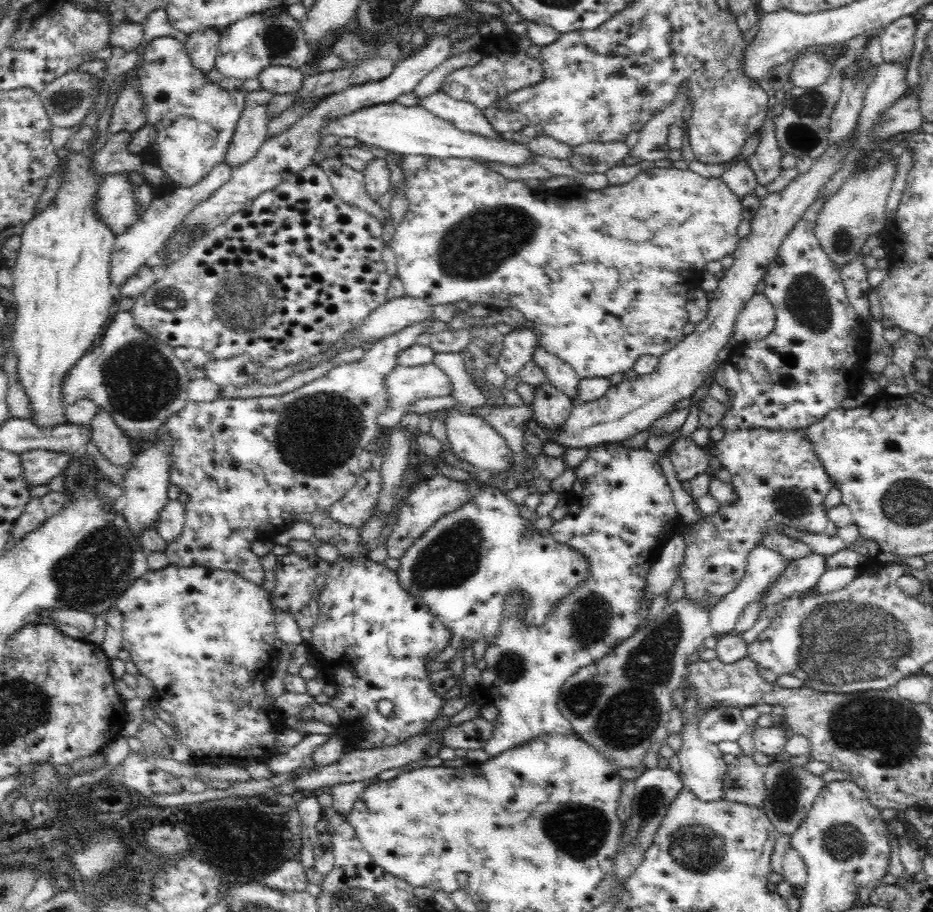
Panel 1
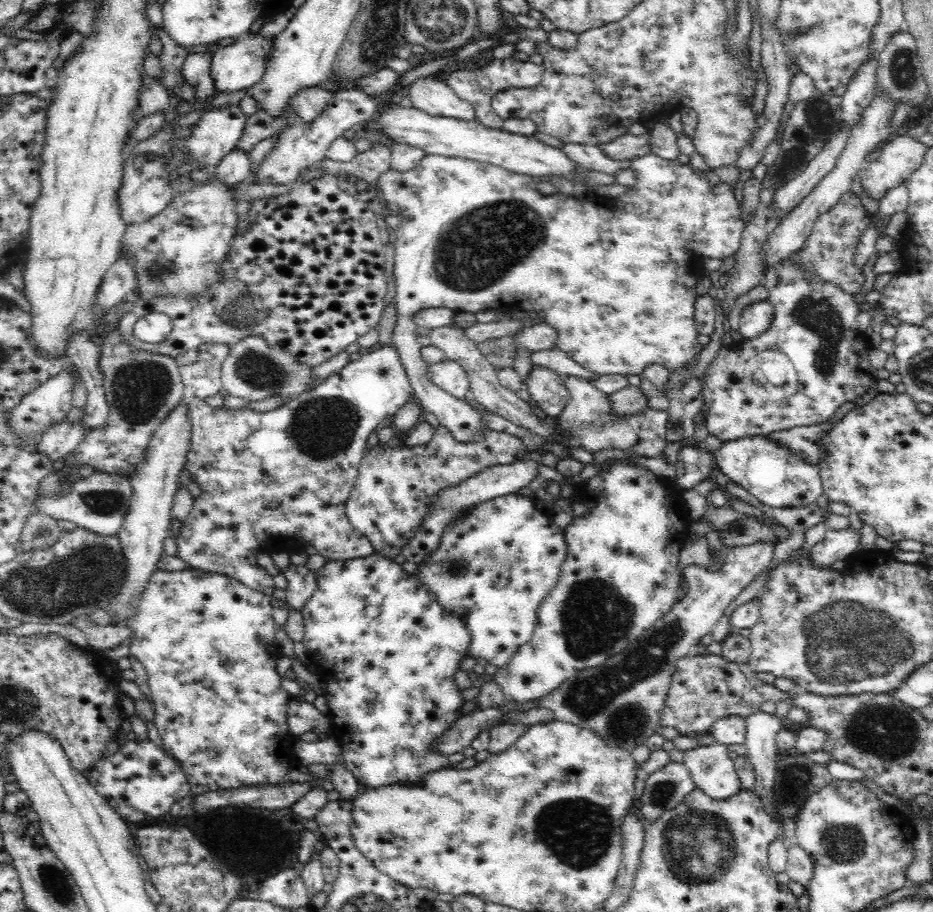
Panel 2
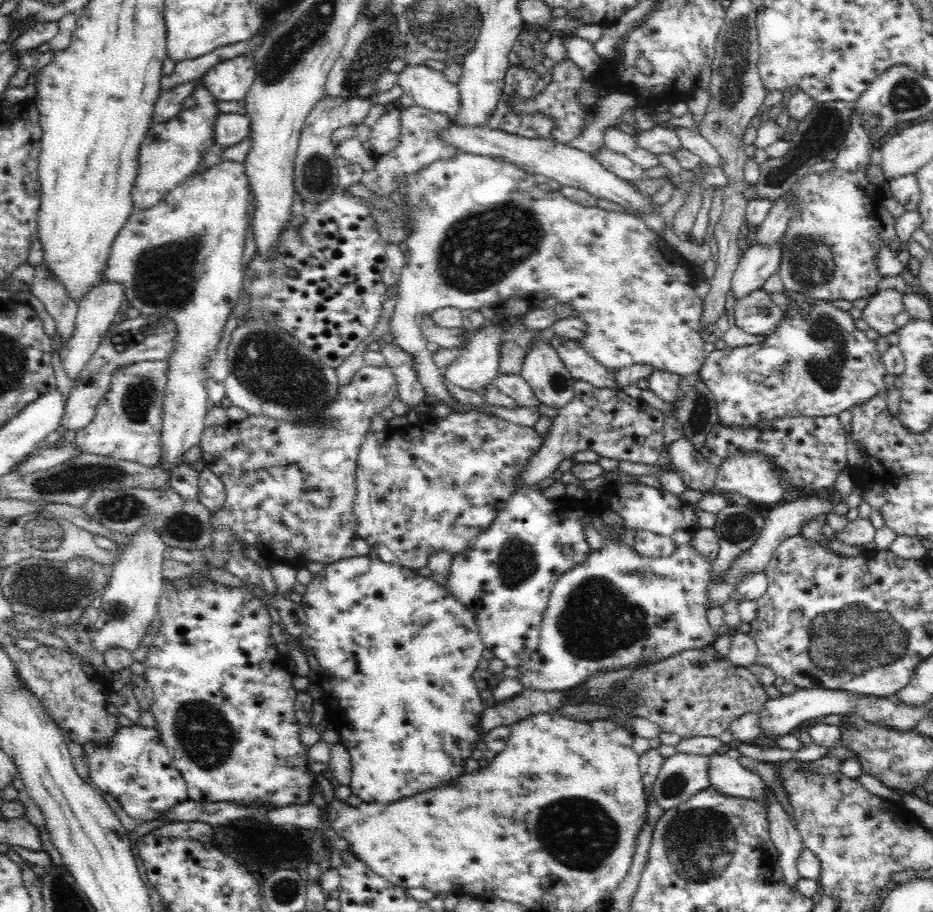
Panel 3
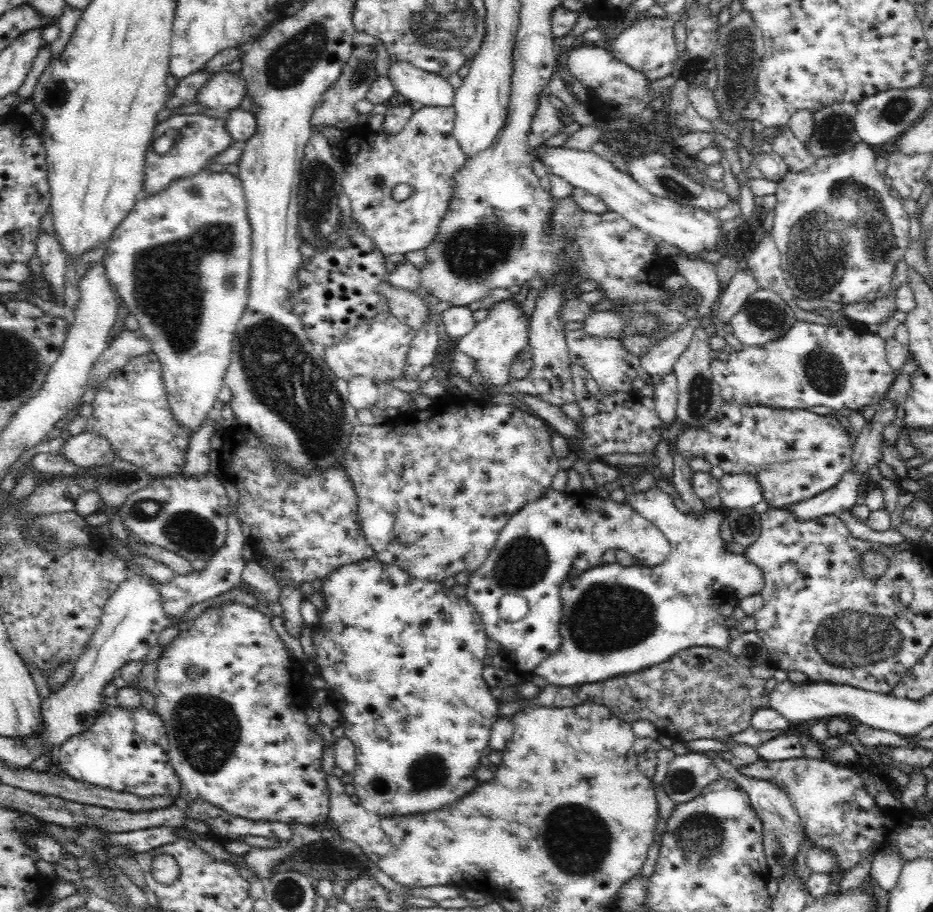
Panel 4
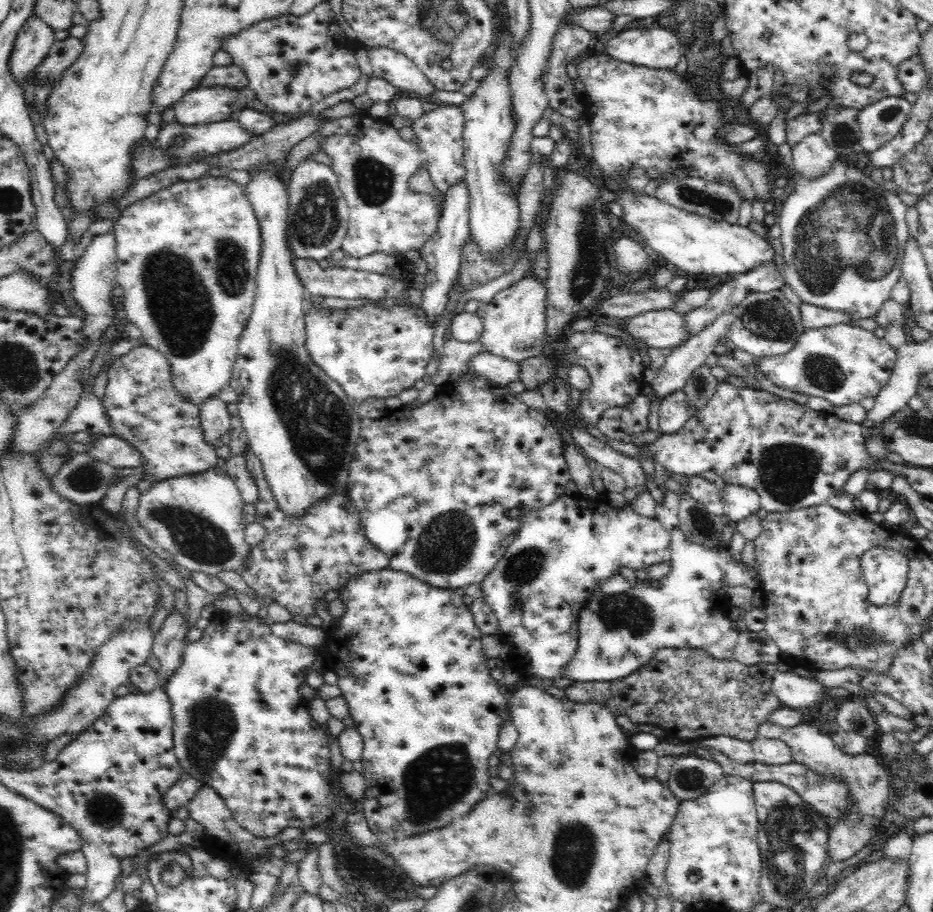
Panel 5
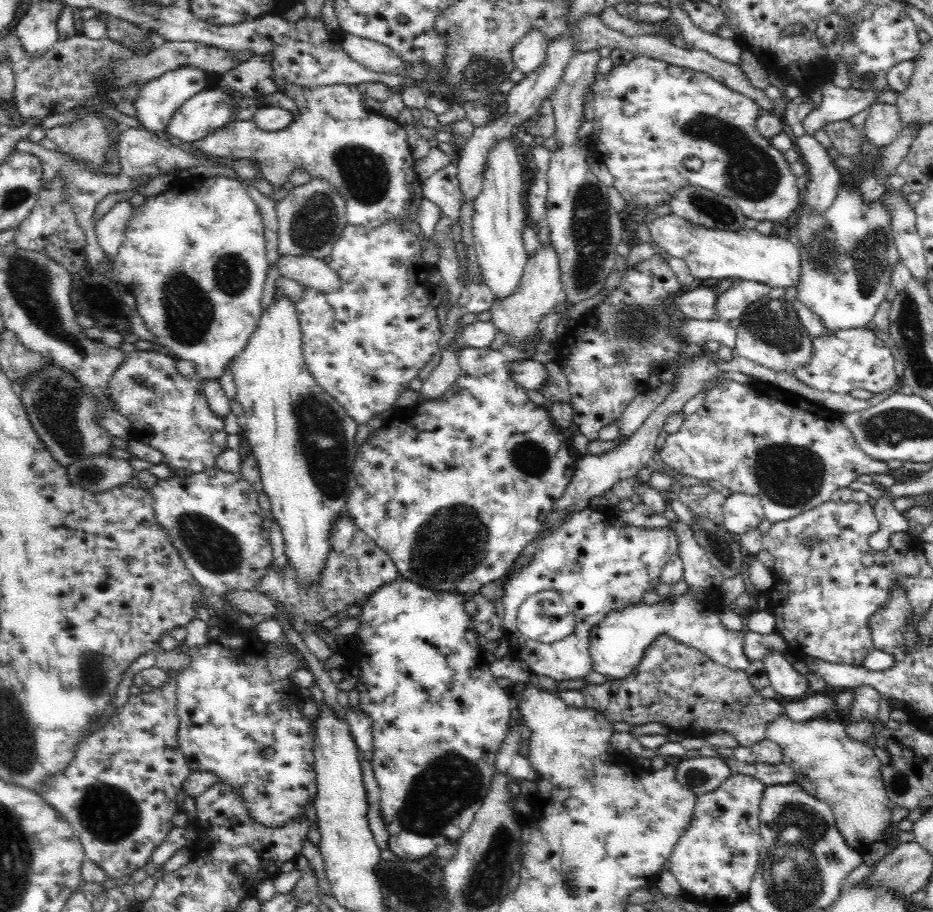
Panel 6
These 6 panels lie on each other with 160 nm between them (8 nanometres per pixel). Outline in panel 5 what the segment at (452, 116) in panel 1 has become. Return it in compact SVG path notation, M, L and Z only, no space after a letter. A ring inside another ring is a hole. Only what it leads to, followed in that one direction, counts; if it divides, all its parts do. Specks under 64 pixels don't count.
M389 48L367 49L368 67L373 77L382 78L398 91L406 91L433 100L437 90L406 55Z

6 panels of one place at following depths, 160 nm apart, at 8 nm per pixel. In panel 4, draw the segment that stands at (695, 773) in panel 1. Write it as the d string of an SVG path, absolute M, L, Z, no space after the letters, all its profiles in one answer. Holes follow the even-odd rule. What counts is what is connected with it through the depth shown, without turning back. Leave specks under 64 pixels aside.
M716 756L716 760L711 759L711 761L718 769L719 778L736 783L748 795L751 805L763 822L763 849L769 866L769 876L770 878L780 878L784 874L784 868L792 866L792 860L796 858L796 852L800 846L800 840L805 837L804 825L800 823L800 817L794 811L785 789L766 780L756 780L742 774L738 767L726 762L720 756Z

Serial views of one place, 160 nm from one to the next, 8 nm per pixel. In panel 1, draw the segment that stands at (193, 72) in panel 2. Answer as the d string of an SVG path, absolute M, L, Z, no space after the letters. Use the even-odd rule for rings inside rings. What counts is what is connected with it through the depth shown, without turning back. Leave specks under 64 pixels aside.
M206 26L204 30L194 30L185 36L184 45L187 47L193 65L202 73L209 73L215 66L221 31L215 26Z

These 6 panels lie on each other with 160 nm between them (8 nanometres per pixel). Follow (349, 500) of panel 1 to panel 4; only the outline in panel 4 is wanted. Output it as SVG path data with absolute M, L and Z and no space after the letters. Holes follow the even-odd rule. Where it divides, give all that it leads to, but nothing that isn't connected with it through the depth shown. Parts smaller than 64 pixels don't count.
M451 390L447 396L433 401L429 407L414 409L410 412L409 420L411 423L406 422L406 426L404 426L408 435L403 437L394 437L394 430L392 430L394 419L392 418L378 426L362 425L358 422L352 431L350 446L341 463L348 478L352 480L357 494L358 508L356 510L362 527L362 535L368 545L374 549L374 558L388 565L397 565L417 580L450 583L450 579L455 573L470 573L484 563L490 548L496 544L498 532L502 530L506 520L524 504L540 498L540 494L550 486L552 477L564 462L554 455L554 451L550 447L551 429L545 421L514 405L490 406L482 400L469 399Z

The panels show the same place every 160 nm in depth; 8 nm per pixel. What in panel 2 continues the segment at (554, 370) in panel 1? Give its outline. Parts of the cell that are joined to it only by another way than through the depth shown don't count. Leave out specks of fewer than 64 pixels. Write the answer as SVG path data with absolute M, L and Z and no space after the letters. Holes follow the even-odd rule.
M579 376L562 377L564 386L568 389L568 402L560 416L557 416L557 426L565 430L571 438L565 446L577 446L588 452L594 453L604 448L618 448L626 450L630 454L641 457L654 458L664 453L664 448L669 443L666 439L668 430L669 414L664 410L648 409L635 417L627 419L612 419L610 412L610 401L608 396L594 387L591 381Z

